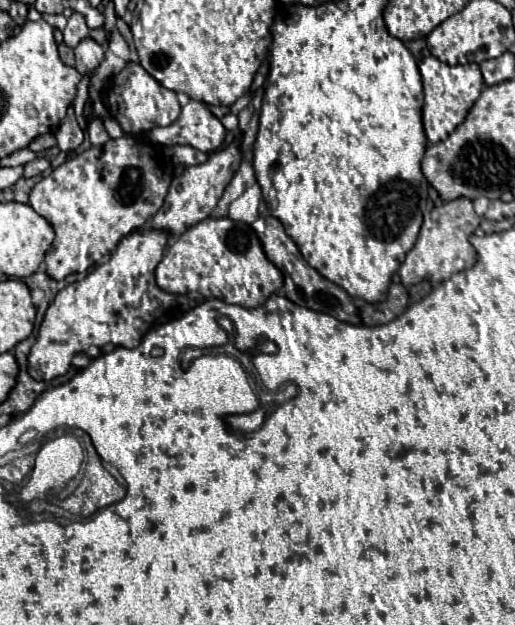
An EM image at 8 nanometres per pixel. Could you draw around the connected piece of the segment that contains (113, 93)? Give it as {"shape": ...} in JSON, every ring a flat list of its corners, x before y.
{"shape":[[128,63,124,71,112,77,112,81,106,85,106,99,110,105,110,113,128,135,146,133,158,125,170,125,180,115,180,103,176,99,176,93,158,85,158,81,154,81,154,77,150,77,140,67,140,63]]}

